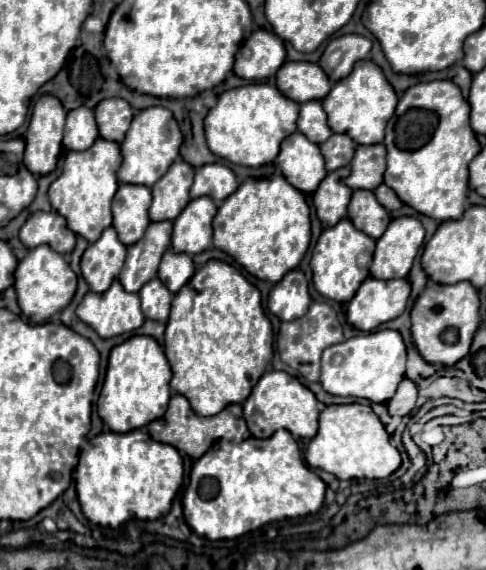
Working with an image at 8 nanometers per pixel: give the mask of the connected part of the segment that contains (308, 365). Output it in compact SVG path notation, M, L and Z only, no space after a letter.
M312 303L310 311L304 317L300 317L296 321L282 323L280 331L278 331L278 339L276 339L280 359L286 365L290 365L292 369L300 371L300 375L306 381L318 381L320 379L320 355L322 355L322 351L326 347L342 343L342 341L344 341L342 327L338 323L336 311L328 303Z

